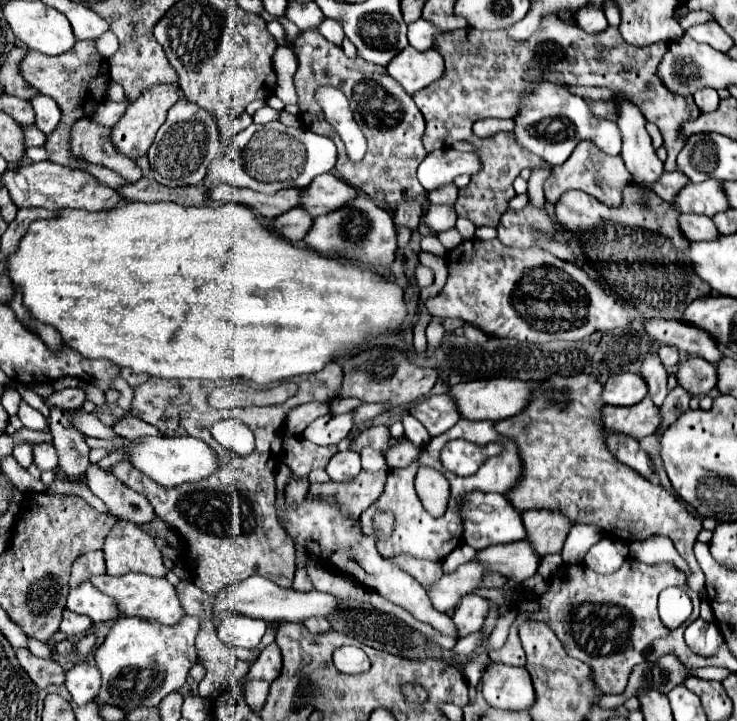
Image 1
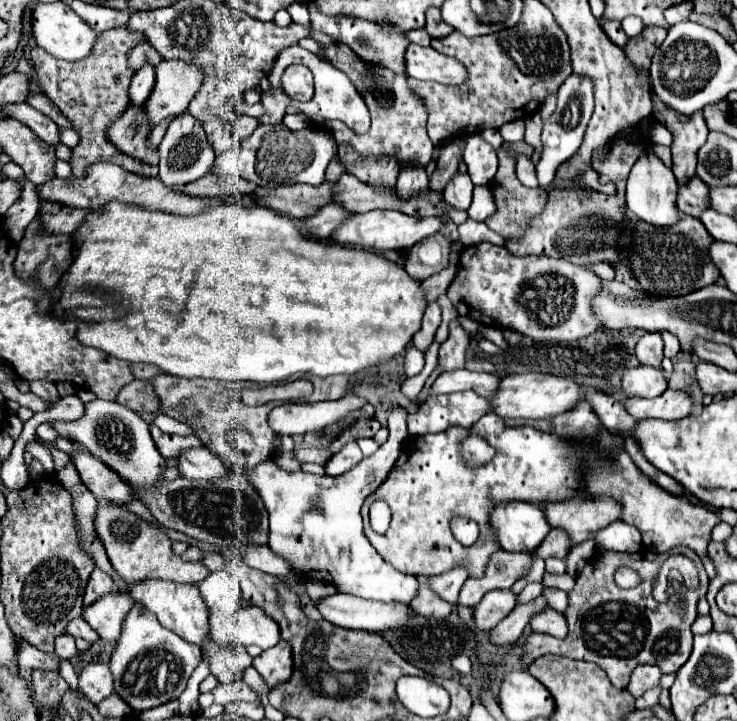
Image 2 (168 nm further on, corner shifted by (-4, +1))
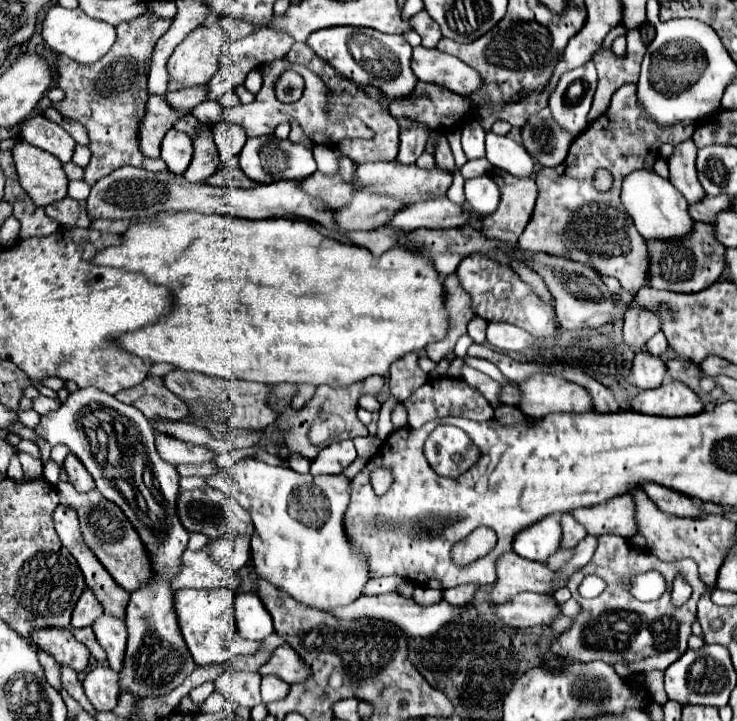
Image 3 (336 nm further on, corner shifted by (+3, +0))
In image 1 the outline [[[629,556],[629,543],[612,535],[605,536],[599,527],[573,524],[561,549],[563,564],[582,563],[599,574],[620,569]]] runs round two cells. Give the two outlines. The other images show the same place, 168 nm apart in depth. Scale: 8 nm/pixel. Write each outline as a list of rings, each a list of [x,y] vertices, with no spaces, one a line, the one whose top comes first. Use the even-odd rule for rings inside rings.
[[[573,524],[561,549],[563,564],[582,563],[590,547],[598,543],[598,540],[604,538],[604,536],[604,532],[599,527]]]
[[[608,535],[590,547],[582,564],[596,573],[611,574],[620,569],[628,556],[629,543]]]

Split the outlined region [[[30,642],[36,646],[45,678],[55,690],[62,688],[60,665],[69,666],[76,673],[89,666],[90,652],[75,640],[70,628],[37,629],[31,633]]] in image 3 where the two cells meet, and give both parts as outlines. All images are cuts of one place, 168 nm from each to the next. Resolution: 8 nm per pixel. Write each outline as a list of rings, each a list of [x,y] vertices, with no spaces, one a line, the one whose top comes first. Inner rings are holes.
[[[43,628],[31,633],[30,642],[51,655],[57,664],[69,666],[76,673],[89,666],[90,652],[75,640],[70,628]]]
[[[37,648],[38,661],[43,667],[45,672],[45,678],[55,690],[62,688],[62,681],[60,679],[60,664],[57,664],[55,659],[52,659],[51,655],[45,653],[42,649]]]

